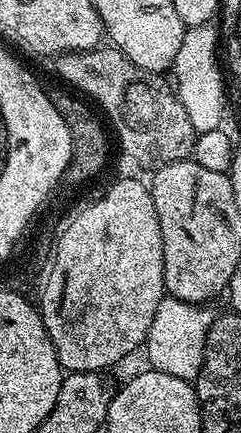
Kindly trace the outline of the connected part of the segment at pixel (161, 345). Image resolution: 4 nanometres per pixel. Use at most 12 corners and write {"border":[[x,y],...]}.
{"border":[[159,302],[143,352],[156,371],[196,381],[212,307]]}

